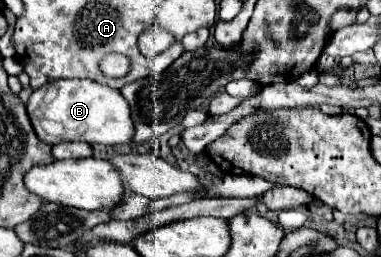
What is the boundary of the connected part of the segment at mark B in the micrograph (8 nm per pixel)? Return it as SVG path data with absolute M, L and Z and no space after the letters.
M55 80L45 84L43 88L35 90L27 102L27 114L31 118L31 124L35 128L35 134L47 142L47 144L59 144L59 142L77 142L85 140L87 144L127 144L133 140L133 122L131 122L131 110L127 106L127 100L123 94L115 88L109 88L107 84L99 84L95 80Z

